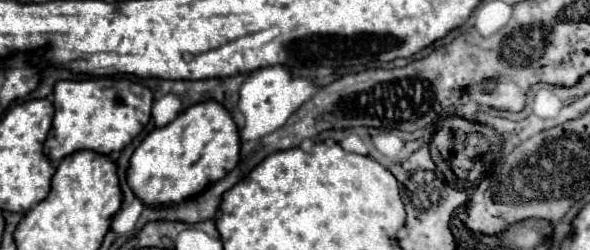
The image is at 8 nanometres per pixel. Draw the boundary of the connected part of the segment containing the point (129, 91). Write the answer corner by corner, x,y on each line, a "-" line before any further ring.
94,78
94,80
60,80
54,86
54,120
52,120
52,130
46,138
44,144
44,154
48,156
48,160
62,160
64,156
78,152
78,150
94,150
100,154
112,154
112,152
120,152
124,146
128,146
132,142
132,138
136,138
144,126
150,120
150,112
152,112
152,102
154,96
150,92
148,86
132,82
128,78
108,78
108,82
104,78

